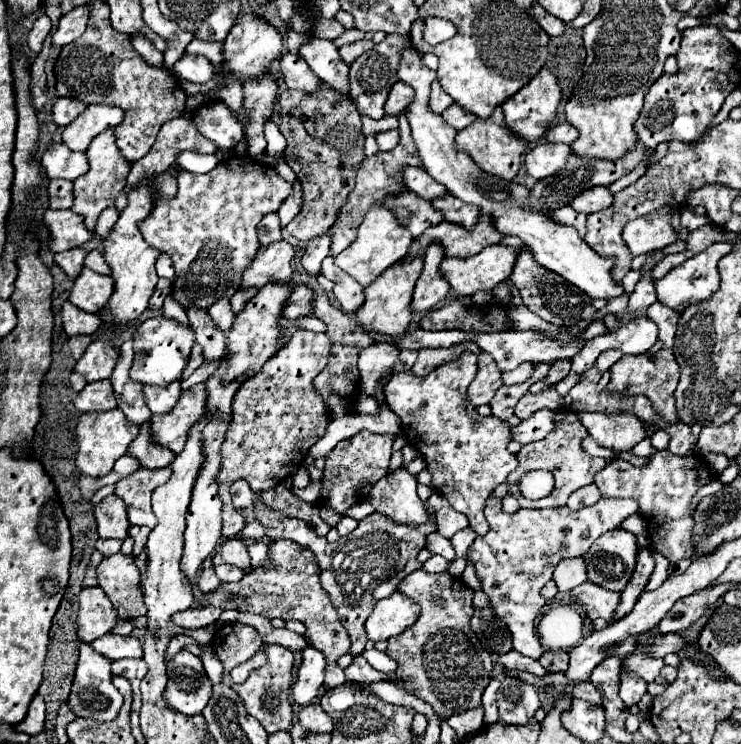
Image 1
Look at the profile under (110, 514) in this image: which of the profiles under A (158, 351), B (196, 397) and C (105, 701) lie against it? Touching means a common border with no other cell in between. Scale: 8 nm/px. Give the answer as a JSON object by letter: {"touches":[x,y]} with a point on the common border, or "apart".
{"A":"apart","B":"apart","C":"apart"}

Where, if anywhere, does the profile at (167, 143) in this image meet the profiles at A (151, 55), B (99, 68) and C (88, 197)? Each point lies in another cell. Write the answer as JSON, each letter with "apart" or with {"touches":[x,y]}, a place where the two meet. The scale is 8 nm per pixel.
{"A":"apart","B":{"touches":[157,135]},"C":{"touches":[125,177]}}

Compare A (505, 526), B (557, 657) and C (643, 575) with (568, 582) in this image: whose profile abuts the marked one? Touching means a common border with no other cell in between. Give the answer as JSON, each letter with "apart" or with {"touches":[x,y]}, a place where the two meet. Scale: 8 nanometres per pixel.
{"A":{"touches":[564,560]},"B":"apart","C":"apart"}

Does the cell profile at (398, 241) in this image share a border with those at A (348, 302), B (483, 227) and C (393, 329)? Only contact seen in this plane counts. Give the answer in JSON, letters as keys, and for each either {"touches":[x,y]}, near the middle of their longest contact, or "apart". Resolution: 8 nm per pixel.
{"A":{"touches":[348,274]},"B":{"touches":[408,249]},"C":{"touches":[383,272]}}

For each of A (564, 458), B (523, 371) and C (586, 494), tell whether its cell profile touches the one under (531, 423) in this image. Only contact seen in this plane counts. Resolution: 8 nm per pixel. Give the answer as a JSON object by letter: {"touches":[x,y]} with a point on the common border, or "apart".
{"A":{"touches":[547,433]},"B":"apart","C":"apart"}

